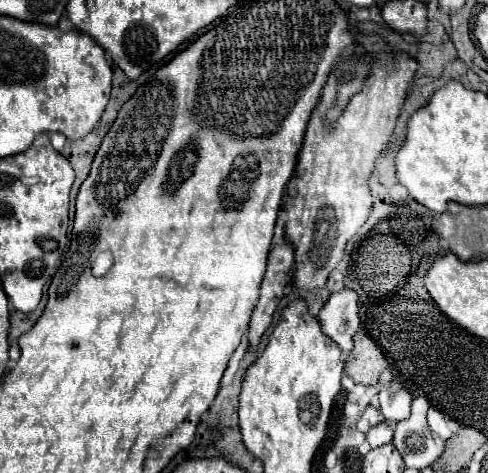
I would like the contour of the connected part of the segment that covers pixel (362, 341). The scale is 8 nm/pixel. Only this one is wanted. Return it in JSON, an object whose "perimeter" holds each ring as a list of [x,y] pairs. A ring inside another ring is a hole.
{"perimeter":[[[361,330],[355,334],[353,340],[355,340],[355,348],[347,356],[345,374],[351,376],[357,384],[365,384],[365,386],[377,384],[379,374],[387,368],[387,360],[381,348]]]}

